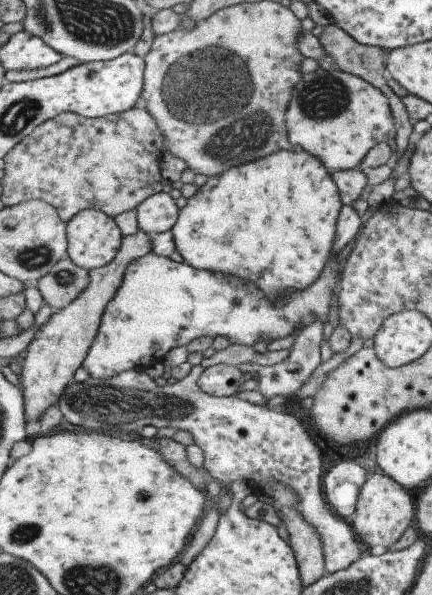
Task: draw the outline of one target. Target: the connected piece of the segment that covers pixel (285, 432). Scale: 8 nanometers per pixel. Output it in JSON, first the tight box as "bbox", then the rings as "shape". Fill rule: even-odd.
{"bbox":[58,366,364,574],"shape":[[[194,366],[190,376],[168,386],[158,386],[144,370],[124,372],[108,380],[90,378],[68,386],[68,392],[58,406],[66,422],[92,432],[104,432],[108,428],[128,428],[130,432],[140,432],[146,426],[190,432],[196,446],[204,452],[204,468],[212,480],[224,484],[226,490],[236,480],[246,480],[254,490],[284,484],[296,492],[296,510],[308,520],[322,542],[326,572],[336,574],[340,570],[348,570],[348,566],[360,558],[364,546],[356,538],[352,526],[342,518],[336,518],[334,512],[330,512],[330,506],[324,504],[320,490],[320,450],[312,444],[302,424],[294,416],[282,414],[280,410],[254,406],[234,396],[216,398],[204,394],[198,384],[202,372],[206,372],[204,366]]]}

